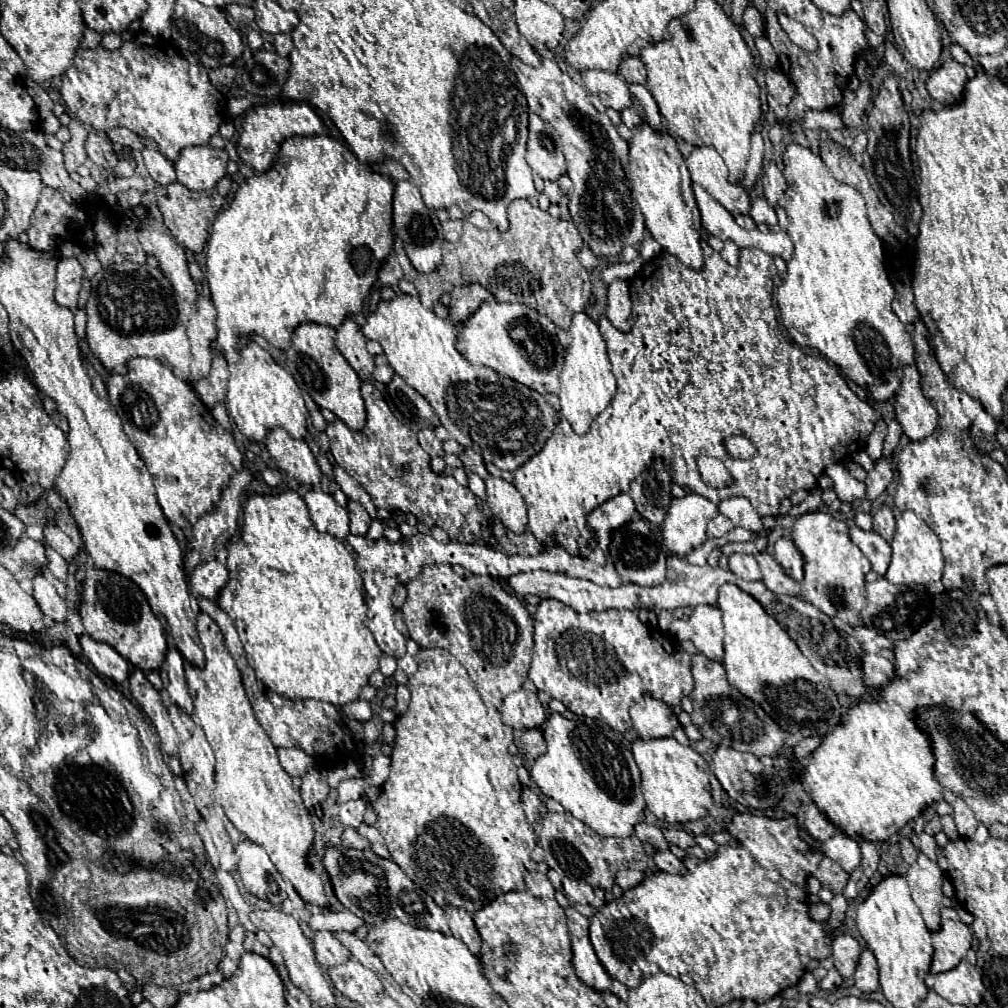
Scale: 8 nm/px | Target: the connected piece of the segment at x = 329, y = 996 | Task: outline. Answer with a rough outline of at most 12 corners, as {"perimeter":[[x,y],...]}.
{"perimeter":[[255,910],[255,928],[283,954],[313,1006],[335,1006],[331,984],[293,916]]}

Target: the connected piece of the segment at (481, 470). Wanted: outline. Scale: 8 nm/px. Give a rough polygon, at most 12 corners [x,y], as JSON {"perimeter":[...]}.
{"perimeter":[[463,448],[459,454],[465,472],[489,478],[479,452]]}

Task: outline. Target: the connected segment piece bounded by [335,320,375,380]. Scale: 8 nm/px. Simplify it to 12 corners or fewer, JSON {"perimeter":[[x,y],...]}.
{"perimeter":[[345,320],[335,346],[357,372],[369,380],[375,364],[355,322]]}

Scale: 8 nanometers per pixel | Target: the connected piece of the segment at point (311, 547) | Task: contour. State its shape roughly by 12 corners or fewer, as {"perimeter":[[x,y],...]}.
{"perimeter":[[297,492],[253,494],[227,614],[257,680],[359,700],[363,578]]}

